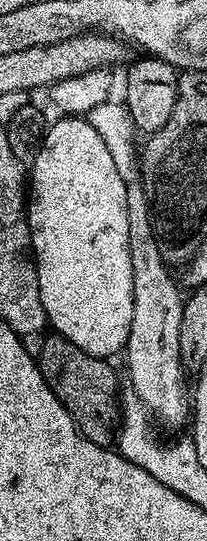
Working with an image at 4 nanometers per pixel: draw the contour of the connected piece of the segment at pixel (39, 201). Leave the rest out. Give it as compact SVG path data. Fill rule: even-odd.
M64 115L47 126L42 138L42 144L35 150L36 162L30 165L30 196L26 201L28 211L28 226L32 236L32 252L36 259L36 274L38 275L38 291L42 295L42 307L48 316L48 325L51 326L59 336L67 339L70 343L77 345L82 351L86 351L95 357L112 359L116 352L123 350L128 344L130 335L130 319L134 315L134 271L130 267L130 223L126 211L126 191L128 181L125 174L120 173L114 165L113 156L106 147L105 140L91 126L83 116Z

